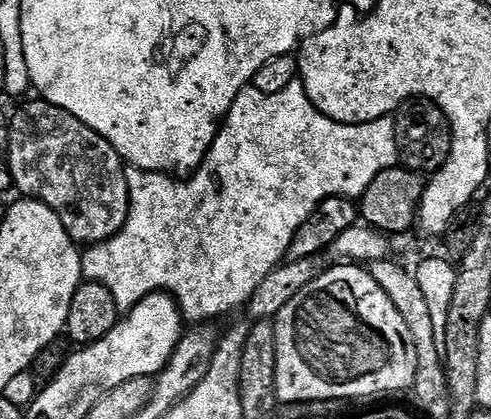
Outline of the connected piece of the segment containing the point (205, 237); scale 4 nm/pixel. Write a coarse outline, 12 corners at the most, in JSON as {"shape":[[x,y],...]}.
{"shape":[[245,86],[187,180],[125,169],[84,278],[121,312],[261,289],[327,198],[397,165],[396,119]]}

